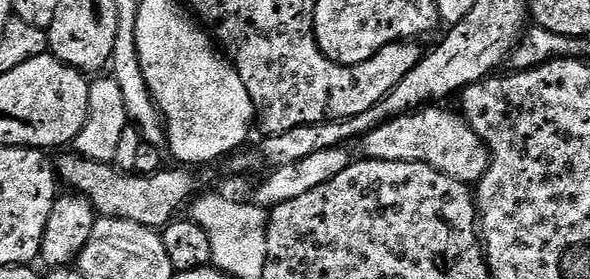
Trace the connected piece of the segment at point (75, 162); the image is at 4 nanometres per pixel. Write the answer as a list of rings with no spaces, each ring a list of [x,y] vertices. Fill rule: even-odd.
[[[77,152],[66,153],[70,154],[64,155],[56,162],[56,177],[59,183],[67,191],[89,198],[94,205],[95,215],[104,218],[132,220],[132,224],[161,231],[181,215],[178,213],[182,209],[182,213],[187,209],[195,193],[194,182],[185,174],[185,169],[182,171],[163,168],[157,174],[139,174],[119,170],[117,166],[108,162],[88,160]]]

